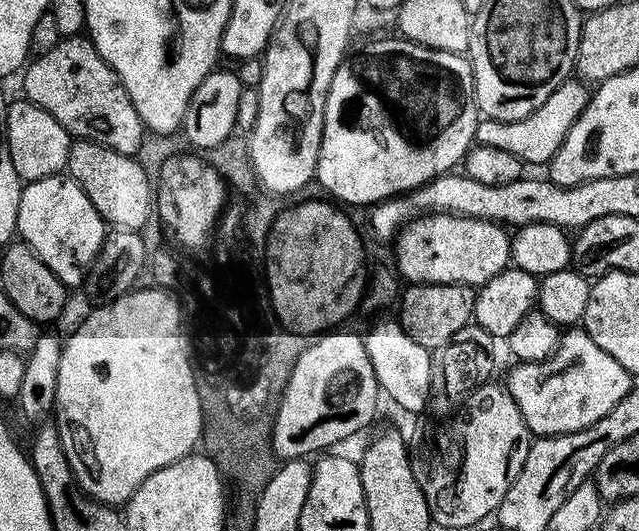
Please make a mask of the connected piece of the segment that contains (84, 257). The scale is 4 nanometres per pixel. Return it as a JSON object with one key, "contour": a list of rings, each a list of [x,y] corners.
{"contour":[[[56,174],[23,186],[17,234],[66,288],[78,289],[108,236],[108,227],[78,182]]]}

